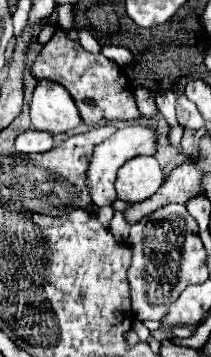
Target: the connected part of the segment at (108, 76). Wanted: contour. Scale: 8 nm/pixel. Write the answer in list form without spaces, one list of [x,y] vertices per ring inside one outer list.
[[[62,27],[42,47],[32,67],[34,67],[36,79],[60,81],[60,85],[64,85],[70,91],[80,111],[80,117],[86,125],[96,125],[100,121],[114,121],[114,119],[120,119],[120,121],[140,119],[140,111],[136,107],[134,95],[132,95],[132,111],[130,111],[130,91],[134,91],[134,87],[130,85],[130,79],[120,69],[120,65],[116,65],[114,61],[106,59],[100,53],[98,55],[88,53],[78,41],[70,39]]]

